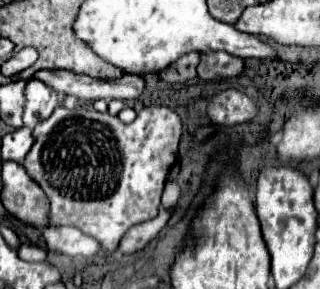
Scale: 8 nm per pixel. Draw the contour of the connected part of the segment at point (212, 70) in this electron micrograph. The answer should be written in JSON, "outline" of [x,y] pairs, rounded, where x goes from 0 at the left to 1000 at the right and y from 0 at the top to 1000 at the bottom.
{"outline":[[[638,187],[619,221],[619,263],[638,277],[744,263],[763,242],[763,208],[725,187]]]}

